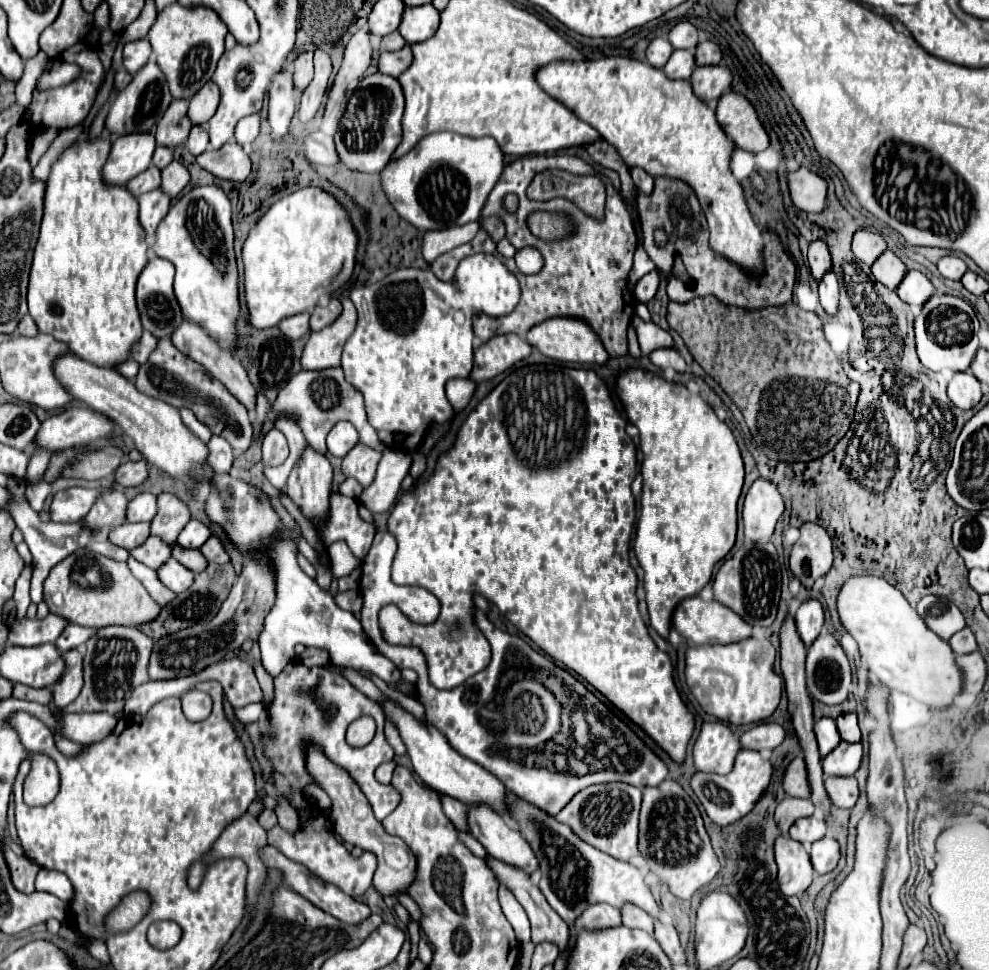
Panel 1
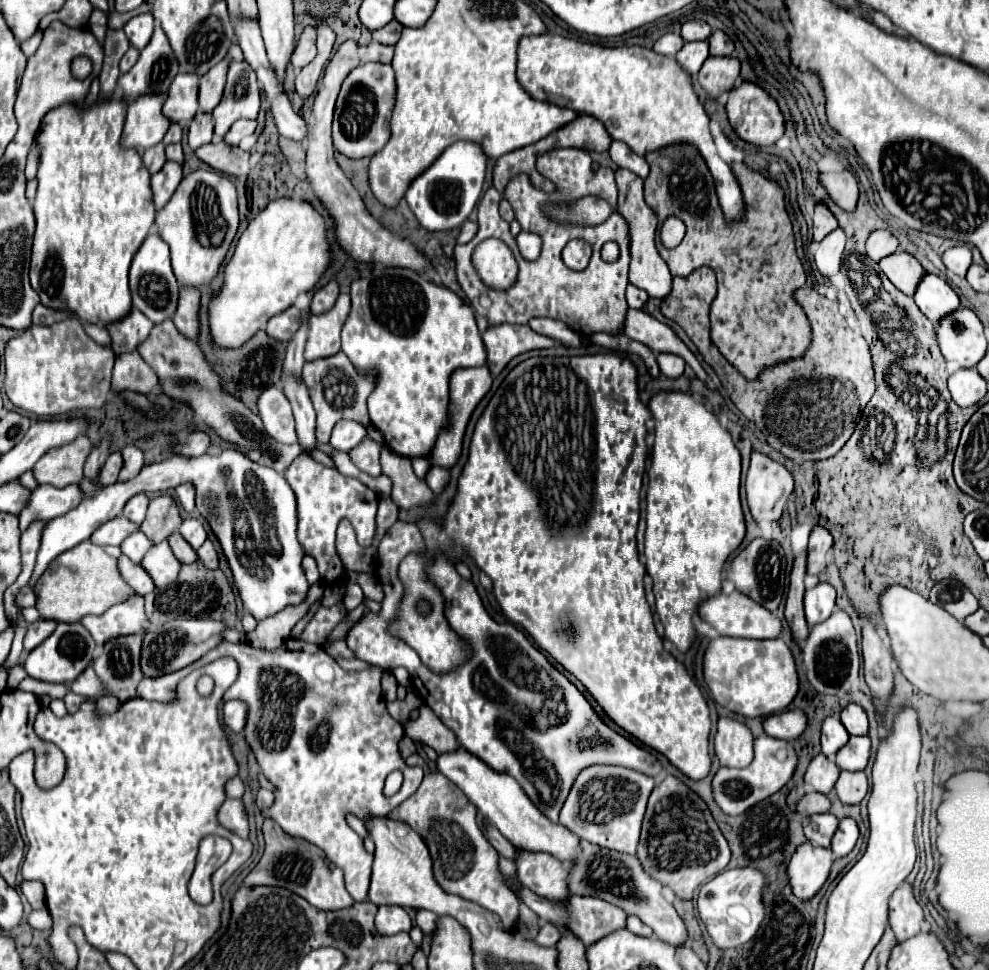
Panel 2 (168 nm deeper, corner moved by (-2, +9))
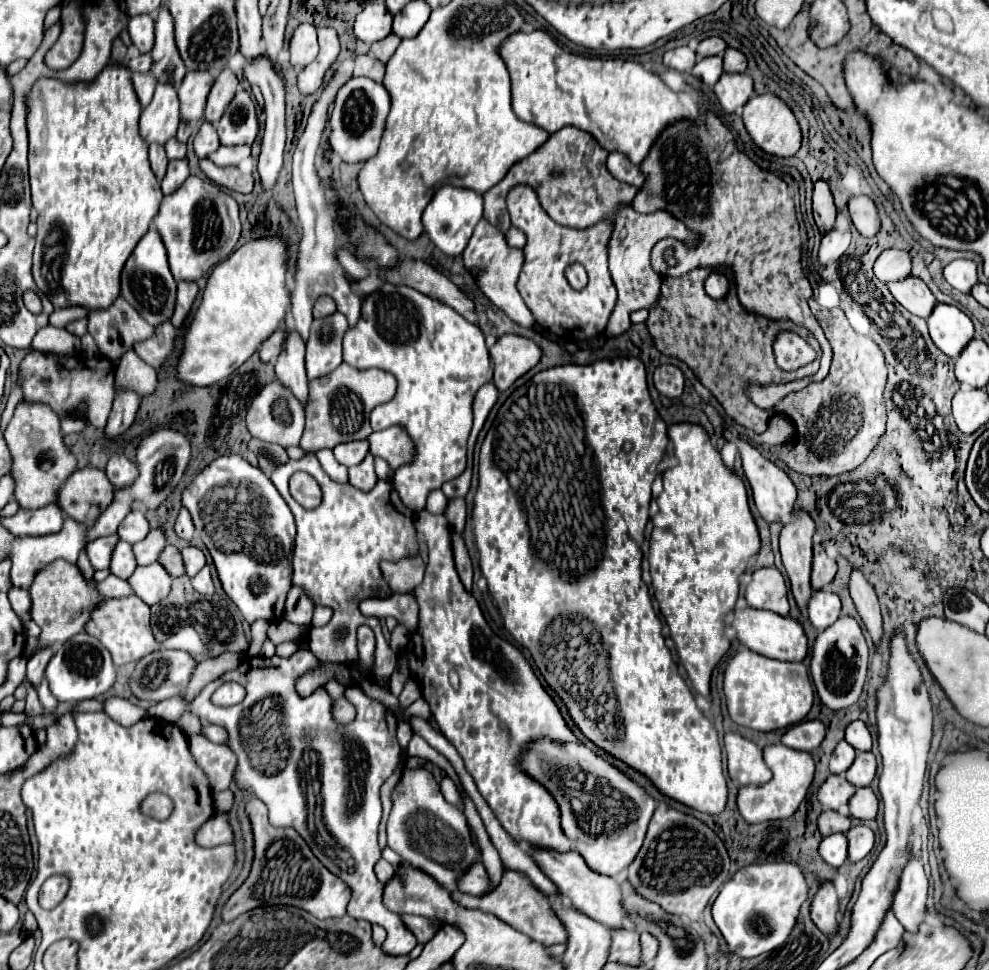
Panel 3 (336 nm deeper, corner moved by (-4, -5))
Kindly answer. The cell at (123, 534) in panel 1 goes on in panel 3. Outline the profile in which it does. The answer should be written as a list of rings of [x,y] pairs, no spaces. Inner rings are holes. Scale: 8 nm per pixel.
[[[110,534],[110,536],[102,536],[98,540],[92,540],[86,546],[88,558],[96,570],[104,570],[110,566],[110,556],[112,556],[114,544],[118,544],[118,540],[120,540],[118,534]]]

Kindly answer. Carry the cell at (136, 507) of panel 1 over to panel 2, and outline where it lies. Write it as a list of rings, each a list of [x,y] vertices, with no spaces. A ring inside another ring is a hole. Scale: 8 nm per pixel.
[[[138,494],[126,502],[122,514],[134,524],[142,524],[142,520],[146,516],[146,508],[148,508],[148,498],[144,494]]]

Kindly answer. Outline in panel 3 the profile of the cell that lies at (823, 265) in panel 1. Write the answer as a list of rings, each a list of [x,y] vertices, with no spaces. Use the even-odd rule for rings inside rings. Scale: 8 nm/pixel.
[[[816,182],[814,184],[814,222],[820,230],[820,234],[824,236],[826,232],[832,230],[834,226],[834,218],[836,218],[836,206],[832,200],[832,194],[828,190],[826,182]]]

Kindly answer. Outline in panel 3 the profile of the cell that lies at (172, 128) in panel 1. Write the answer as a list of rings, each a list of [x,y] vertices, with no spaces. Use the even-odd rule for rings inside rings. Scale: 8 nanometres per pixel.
[[[188,72],[178,88],[180,98],[180,118],[188,124],[200,122],[204,118],[206,96],[214,84],[210,72]]]

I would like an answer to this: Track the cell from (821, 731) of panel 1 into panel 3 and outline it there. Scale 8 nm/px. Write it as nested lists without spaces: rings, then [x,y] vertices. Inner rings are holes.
[[[838,742],[832,756],[830,756],[830,772],[832,774],[842,774],[850,768],[850,764],[854,762],[854,754],[856,750],[848,744],[848,742]]]

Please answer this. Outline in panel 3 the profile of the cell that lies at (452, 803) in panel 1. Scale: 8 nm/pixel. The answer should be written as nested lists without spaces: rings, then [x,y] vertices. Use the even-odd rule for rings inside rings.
[[[504,870],[502,874],[502,882],[498,884],[498,888],[486,896],[475,897],[459,890],[451,893],[455,902],[461,906],[470,909],[482,910],[482,912],[490,912],[494,916],[498,916],[500,920],[504,920],[506,924],[510,924],[514,930],[530,936],[532,940],[544,944],[544,946],[552,946],[558,942],[566,942],[566,932],[560,924],[560,920],[554,916],[554,912],[550,910],[548,904],[548,896],[544,892],[540,892],[538,888],[532,886],[532,882],[528,880],[528,876],[524,876],[522,872],[516,870]]]

